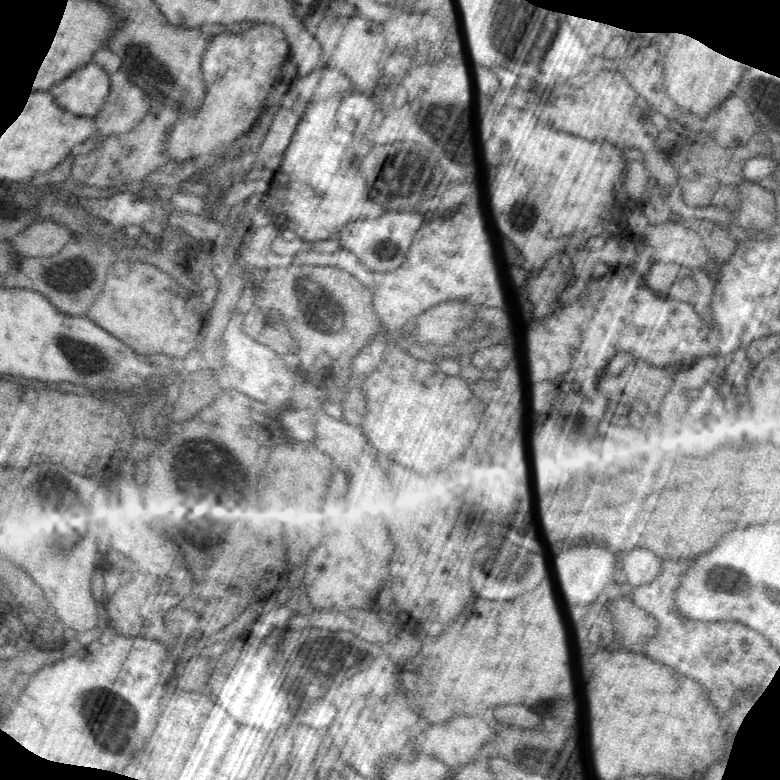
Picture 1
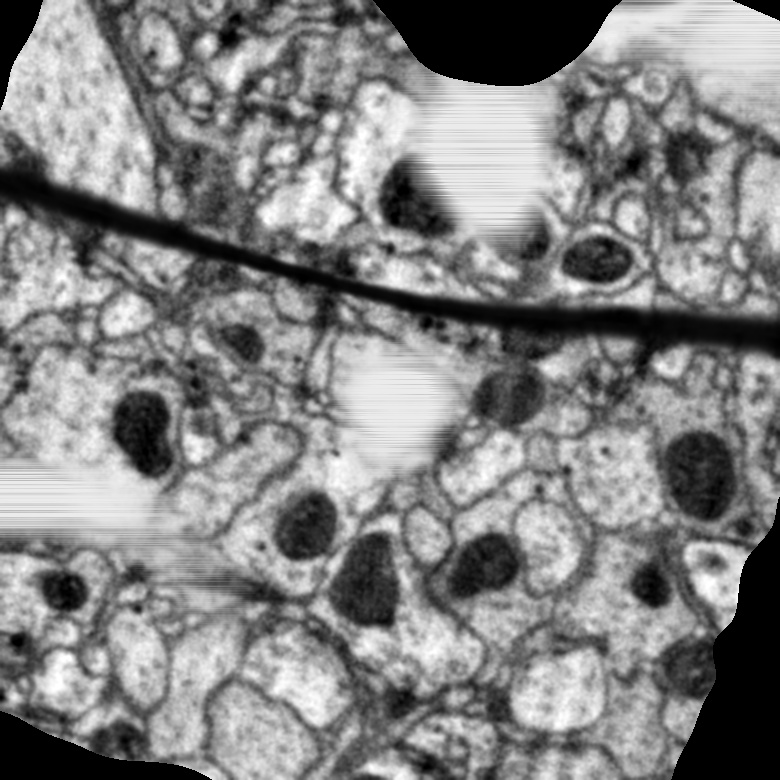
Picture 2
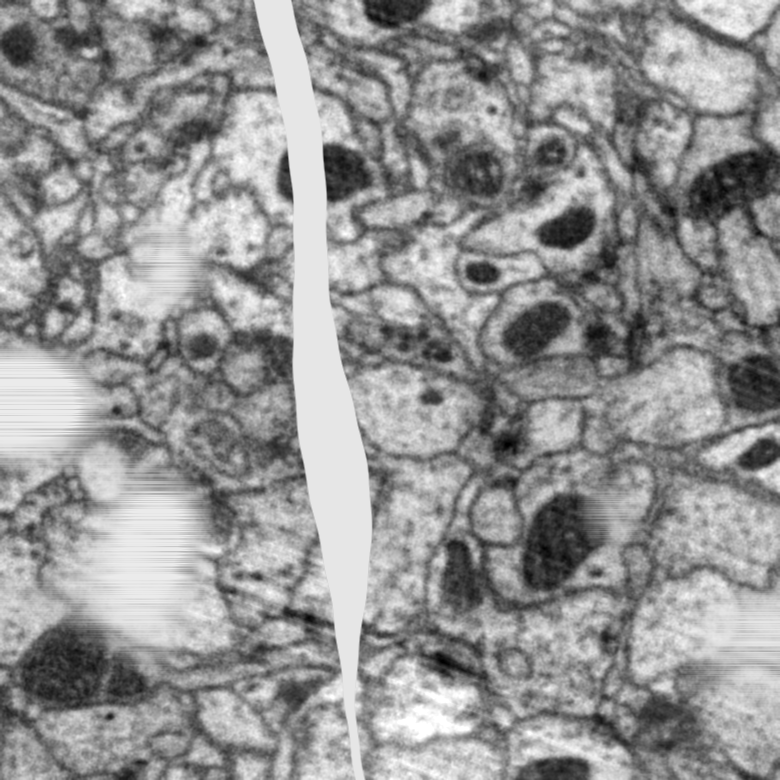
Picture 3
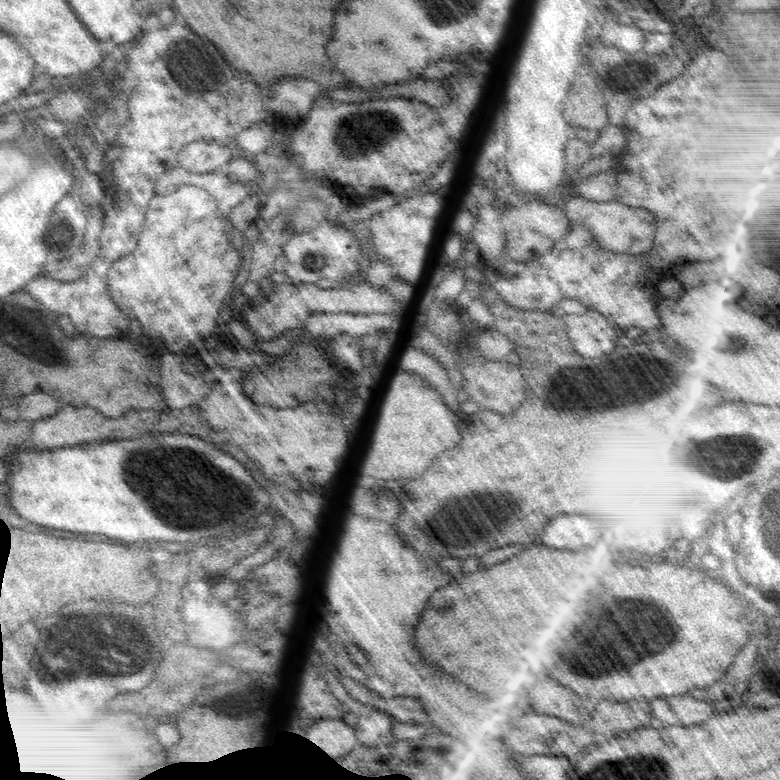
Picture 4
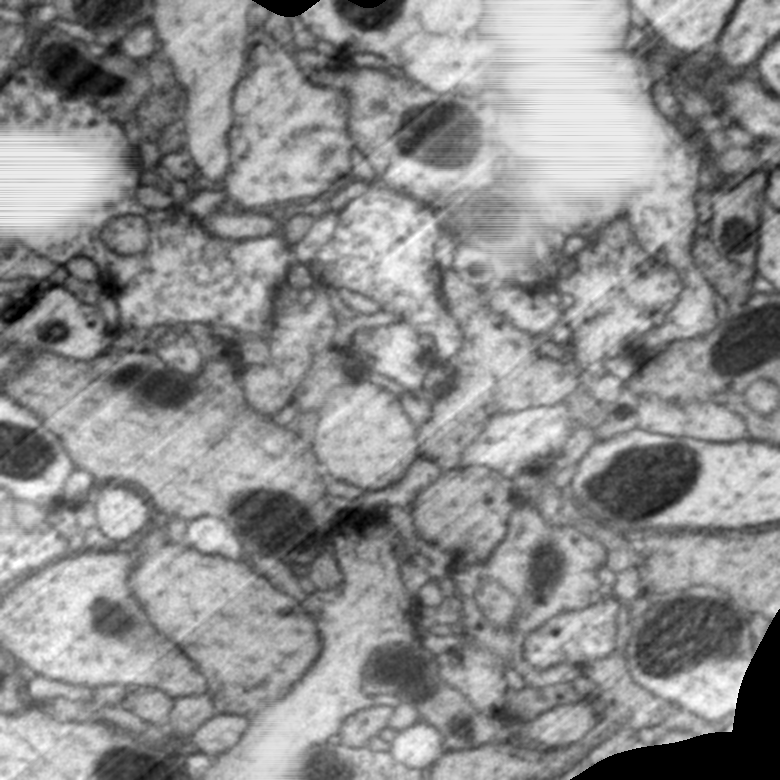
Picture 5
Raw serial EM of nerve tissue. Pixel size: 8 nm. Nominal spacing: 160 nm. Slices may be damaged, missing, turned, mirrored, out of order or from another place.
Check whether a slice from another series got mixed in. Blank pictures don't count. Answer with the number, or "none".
none

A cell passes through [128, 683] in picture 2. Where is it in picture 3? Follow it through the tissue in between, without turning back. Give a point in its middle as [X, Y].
[220, 712]

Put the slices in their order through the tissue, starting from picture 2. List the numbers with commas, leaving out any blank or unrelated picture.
2, 3, 1, 5, 4

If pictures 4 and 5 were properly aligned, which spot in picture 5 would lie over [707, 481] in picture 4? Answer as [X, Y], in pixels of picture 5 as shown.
[57, 477]

